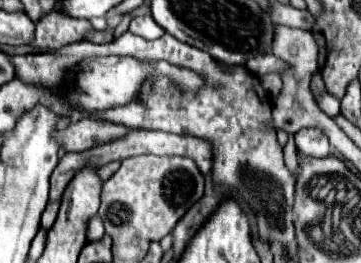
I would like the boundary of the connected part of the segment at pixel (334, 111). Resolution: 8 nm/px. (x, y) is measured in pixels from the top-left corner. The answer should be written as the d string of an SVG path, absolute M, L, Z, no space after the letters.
M325 93L325 97L319 101L319 107L329 115L329 117L337 117L339 115L339 101L333 97L333 95L329 95L329 93Z

